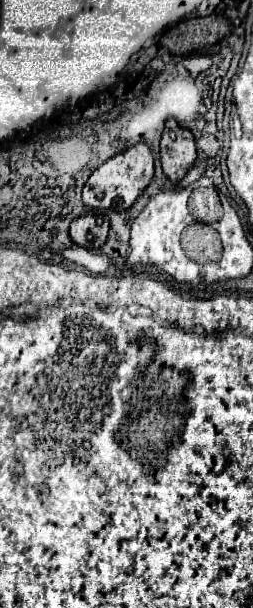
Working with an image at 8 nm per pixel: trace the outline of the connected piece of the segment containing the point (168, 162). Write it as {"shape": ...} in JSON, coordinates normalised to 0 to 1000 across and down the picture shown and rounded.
{"shape":[[[668,196],[636,225],[636,268],[644,285],[676,301],[708,301],[779,265],[779,242],[763,222],[708,209],[700,199]]]}

